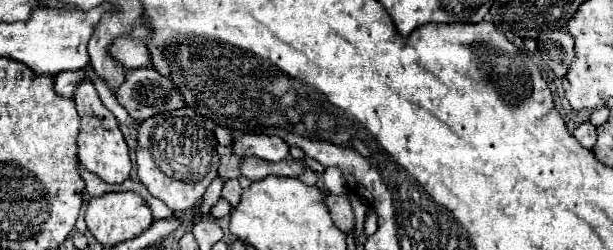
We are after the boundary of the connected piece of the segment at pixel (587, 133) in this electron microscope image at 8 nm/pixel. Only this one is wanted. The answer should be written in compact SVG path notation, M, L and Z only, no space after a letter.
M589 121L577 125L575 131L573 131L573 137L575 137L583 147L587 147L587 149L593 149L593 145L595 145L595 141L597 141L595 127L593 127Z

